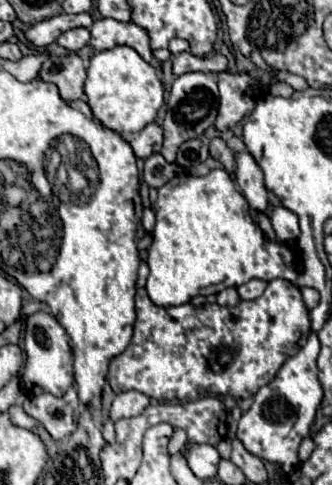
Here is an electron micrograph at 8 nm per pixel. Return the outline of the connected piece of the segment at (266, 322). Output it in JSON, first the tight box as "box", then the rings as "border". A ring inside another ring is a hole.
{"box":[108,279,310,401],"border":[[[272,279],[262,297],[254,301],[240,301],[234,307],[222,307],[218,303],[204,303],[202,307],[194,307],[192,303],[156,307],[146,295],[146,289],[138,289],[134,337],[128,349],[110,361],[108,383],[114,393],[136,389],[158,401],[192,401],[204,395],[226,393],[248,399],[254,397],[260,387],[268,385],[268,381],[276,377],[280,365],[296,353],[302,331],[310,331],[310,313],[304,309],[300,289],[284,279]]]}

